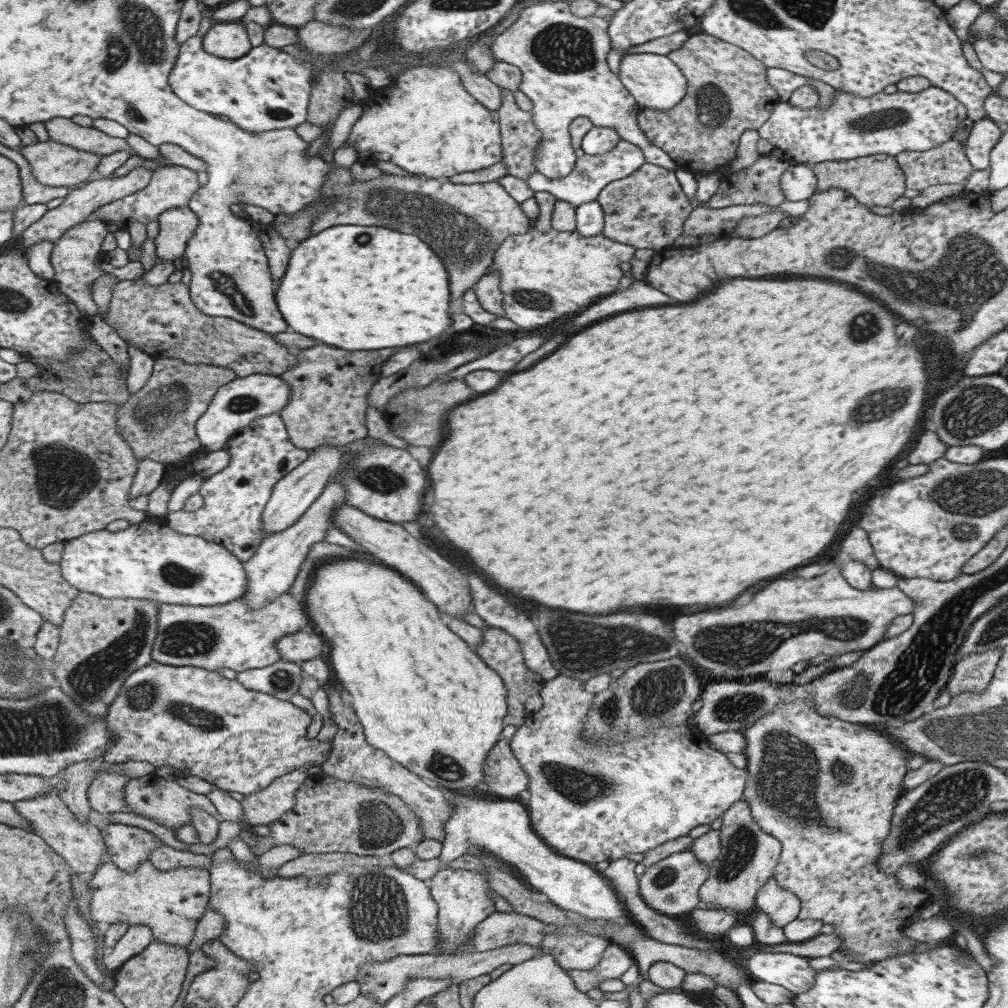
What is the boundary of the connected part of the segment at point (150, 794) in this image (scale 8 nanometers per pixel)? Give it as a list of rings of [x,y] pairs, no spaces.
[[[154,772],[136,779],[130,778],[127,784],[123,786],[123,801],[129,807],[129,812],[149,817],[151,820],[170,828],[190,824],[191,815],[189,815],[189,808],[205,810],[215,820],[219,822],[222,820],[206,795],[189,791],[177,784],[175,780],[159,778]]]

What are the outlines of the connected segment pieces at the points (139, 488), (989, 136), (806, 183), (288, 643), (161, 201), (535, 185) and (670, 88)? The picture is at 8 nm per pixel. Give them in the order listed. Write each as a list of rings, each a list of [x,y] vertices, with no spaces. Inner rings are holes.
[[[143,457],[136,461],[136,473],[132,479],[127,499],[137,499],[137,496],[149,495],[164,477],[164,465]]]
[[[987,117],[974,121],[969,136],[962,142],[964,154],[974,170],[988,168],[989,153],[1001,132],[1002,127]]]
[[[789,163],[781,173],[779,186],[785,195],[785,200],[791,200],[791,202],[805,200],[816,190],[815,173],[808,164]]]
[[[305,630],[281,636],[275,642],[275,649],[281,660],[299,663],[325,653],[326,644],[317,632]]]
[[[170,164],[159,165],[151,170],[150,180],[145,188],[95,208],[90,218],[99,219],[101,222],[111,222],[115,225],[122,223],[125,226],[131,220],[146,225],[149,221],[155,221],[157,215],[167,209],[188,205],[191,195],[198,187],[198,175],[191,169]]]
[[[619,140],[615,147],[611,148],[611,151],[607,151],[607,153],[596,155],[583,153],[583,155],[577,157],[571,172],[561,179],[549,179],[539,174],[539,172],[533,171],[531,175],[527,175],[527,179],[524,181],[529,186],[529,190],[533,190],[533,192],[549,192],[556,200],[563,200],[563,202],[576,207],[584,202],[595,201],[599,191],[606,184],[633,174],[643,162],[645,162],[645,159],[640,148],[625,140]]]
[[[627,53],[620,58],[618,79],[635,99],[638,108],[666,111],[685,95],[687,82],[669,57],[651,53]]]

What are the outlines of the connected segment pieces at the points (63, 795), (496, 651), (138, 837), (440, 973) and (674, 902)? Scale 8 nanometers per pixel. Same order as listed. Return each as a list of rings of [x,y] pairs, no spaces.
[[[101,757],[81,760],[63,767],[63,770],[59,771],[54,777],[53,785],[58,789],[57,796],[81,823],[89,822],[90,808],[86,792],[95,772],[103,764]]]
[[[485,627],[485,629],[481,630],[481,636],[483,636],[481,643],[477,643],[472,649],[477,656],[480,656],[480,659],[487,667],[501,677],[505,687],[505,700],[507,703],[507,714],[504,716],[504,724],[518,727],[520,724],[523,724],[527,714],[523,709],[525,700],[538,692],[543,680],[536,672],[530,671],[525,667],[523,655],[521,655],[521,649],[515,637],[497,627]]]
[[[109,823],[100,832],[107,860],[127,873],[137,869],[141,861],[149,860],[149,851],[163,845],[153,832],[137,826]]]
[[[509,943],[493,950],[483,952],[463,952],[455,955],[435,956],[432,953],[427,954],[399,954],[386,962],[370,963],[360,966],[355,981],[359,984],[359,996],[368,996],[376,1004],[384,1006],[387,1000],[398,994],[404,984],[410,978],[433,978],[434,980],[454,980],[455,983],[461,983],[463,980],[469,980],[482,975],[489,975],[495,968],[502,965],[520,964],[522,961],[530,960],[532,957],[541,955],[540,945],[529,945],[527,943]]]
[[[688,849],[658,860],[643,871],[638,880],[639,896],[649,908],[664,916],[676,917],[689,912],[699,902],[698,890],[707,878],[708,867]]]

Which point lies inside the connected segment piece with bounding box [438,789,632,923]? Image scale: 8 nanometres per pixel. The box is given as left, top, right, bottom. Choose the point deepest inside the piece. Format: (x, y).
(502, 828)

